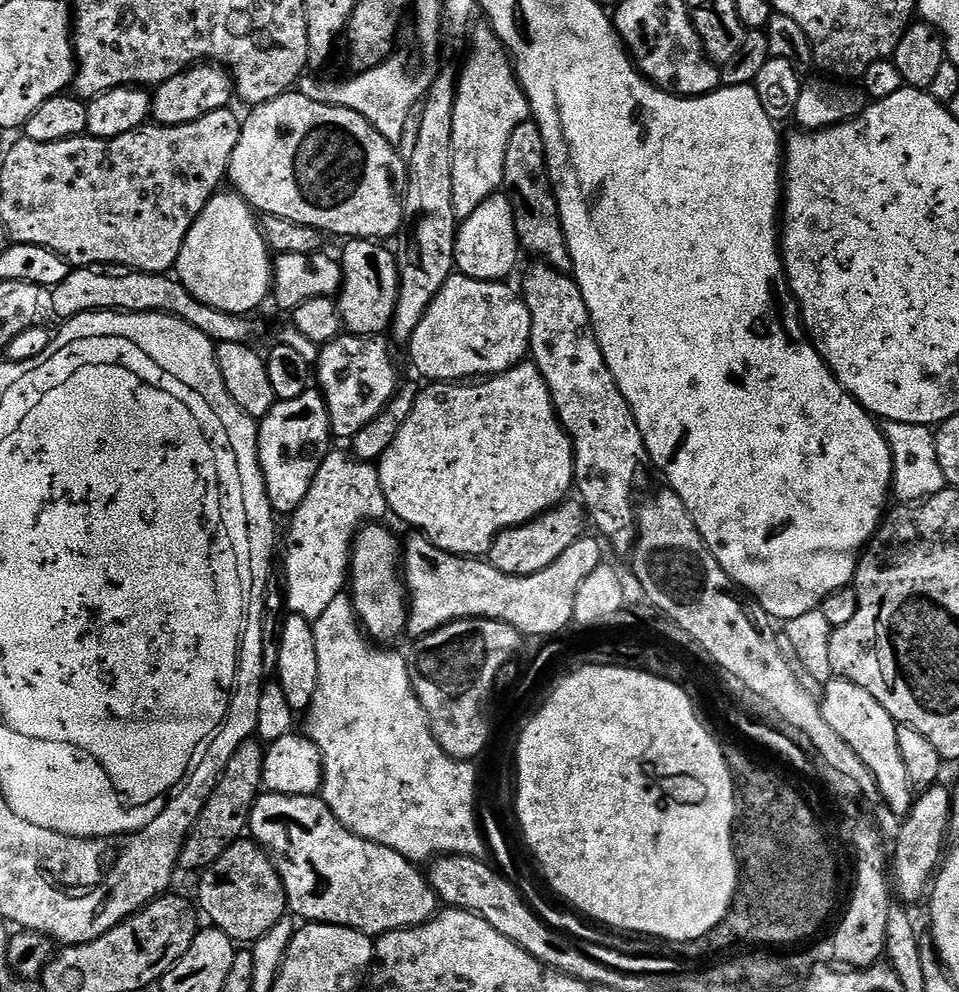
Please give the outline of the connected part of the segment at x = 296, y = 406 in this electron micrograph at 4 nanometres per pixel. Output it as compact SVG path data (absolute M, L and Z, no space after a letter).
M310 390L298 398L277 400L263 420L259 421L256 437L260 473L264 475L272 511L276 514L291 514L298 510L309 493L315 475L330 451L328 443L334 440L323 394L319 390Z

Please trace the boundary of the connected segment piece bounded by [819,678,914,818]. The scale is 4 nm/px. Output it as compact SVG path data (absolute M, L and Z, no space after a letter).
M833 678L824 685L824 695L819 698L820 713L826 718L826 726L831 726L866 762L870 774L874 774L874 782L878 782L878 790L883 807L888 807L897 818L903 818L914 803L914 789L910 778L906 778L906 766L902 762L902 754L898 751L898 725L872 695L866 694L862 686L854 686L854 682Z

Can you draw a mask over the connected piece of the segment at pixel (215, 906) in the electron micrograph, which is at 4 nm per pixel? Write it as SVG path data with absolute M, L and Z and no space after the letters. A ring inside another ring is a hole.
M241 838L208 868L200 880L198 908L209 916L211 923L228 935L233 942L249 940L255 942L271 930L289 911L288 899L282 878L278 874L272 857L259 844ZM201 879L201 880L200 880Z

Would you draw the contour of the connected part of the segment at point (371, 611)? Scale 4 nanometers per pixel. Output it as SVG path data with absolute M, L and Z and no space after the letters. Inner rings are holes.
M380 522L366 523L356 533L352 543L350 569L350 595L356 616L365 633L378 642L396 640L400 635L405 635L410 607L406 584L402 579L402 544L384 526Z

